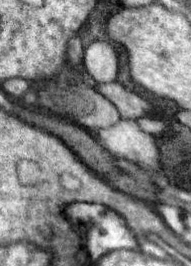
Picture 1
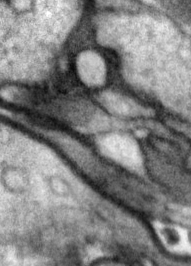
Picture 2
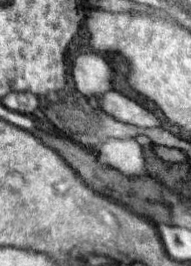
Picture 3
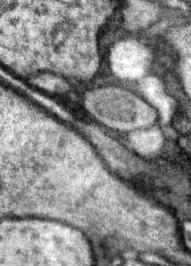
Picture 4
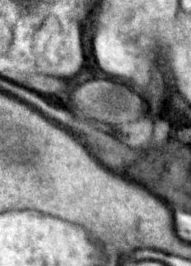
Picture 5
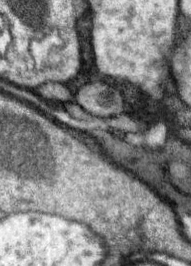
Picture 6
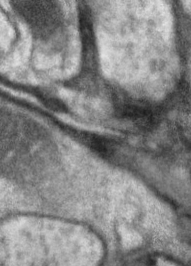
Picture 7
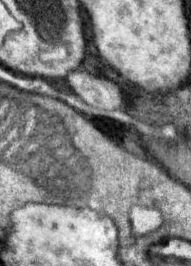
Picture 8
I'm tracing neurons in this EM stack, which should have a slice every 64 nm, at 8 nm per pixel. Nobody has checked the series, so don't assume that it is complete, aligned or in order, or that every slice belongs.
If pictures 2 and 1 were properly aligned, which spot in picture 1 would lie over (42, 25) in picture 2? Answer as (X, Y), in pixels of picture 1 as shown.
(53, 20)

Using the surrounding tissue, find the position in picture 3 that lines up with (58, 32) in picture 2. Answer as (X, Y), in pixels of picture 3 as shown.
(58, 37)

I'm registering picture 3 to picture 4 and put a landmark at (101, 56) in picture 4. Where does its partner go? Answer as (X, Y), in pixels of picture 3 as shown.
(69, 72)

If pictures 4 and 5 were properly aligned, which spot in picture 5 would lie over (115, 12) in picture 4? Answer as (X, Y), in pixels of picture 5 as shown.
(96, 6)

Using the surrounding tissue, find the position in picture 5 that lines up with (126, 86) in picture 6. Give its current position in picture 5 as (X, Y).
(133, 87)

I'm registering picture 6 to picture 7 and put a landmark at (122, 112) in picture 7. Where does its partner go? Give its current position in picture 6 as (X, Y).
(119, 109)

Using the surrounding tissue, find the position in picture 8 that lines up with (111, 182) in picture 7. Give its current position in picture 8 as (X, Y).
(125, 172)

